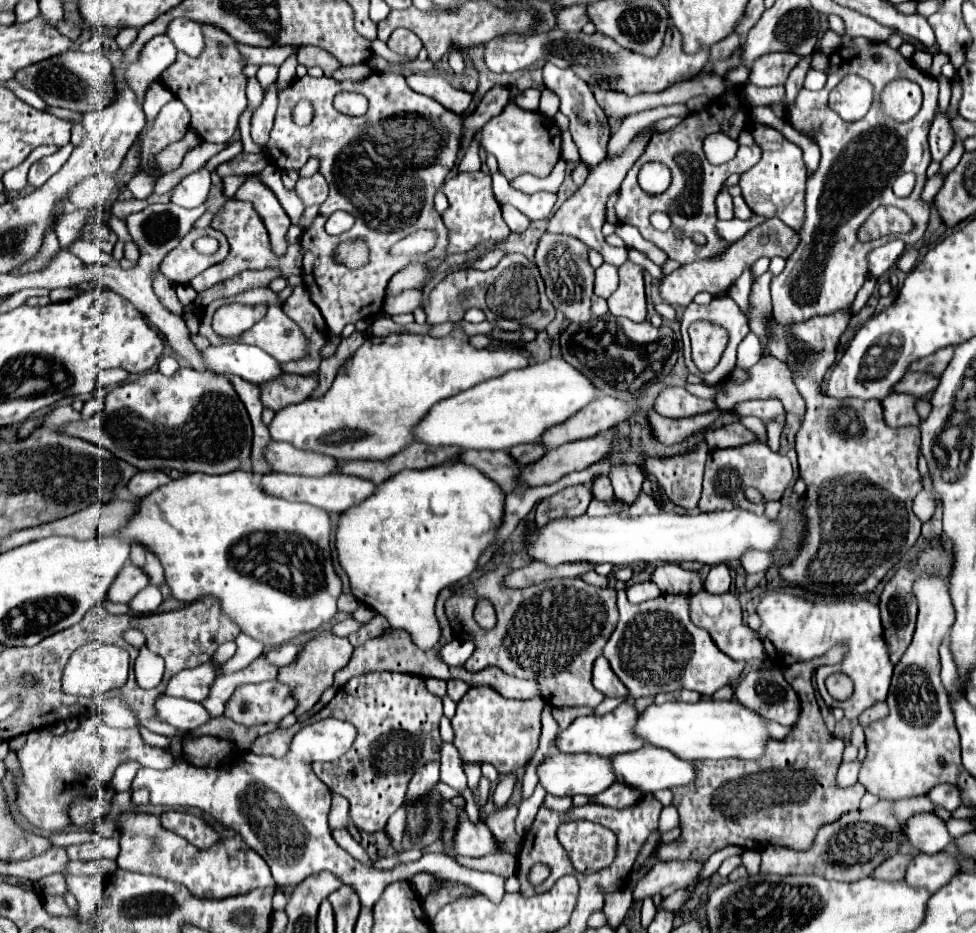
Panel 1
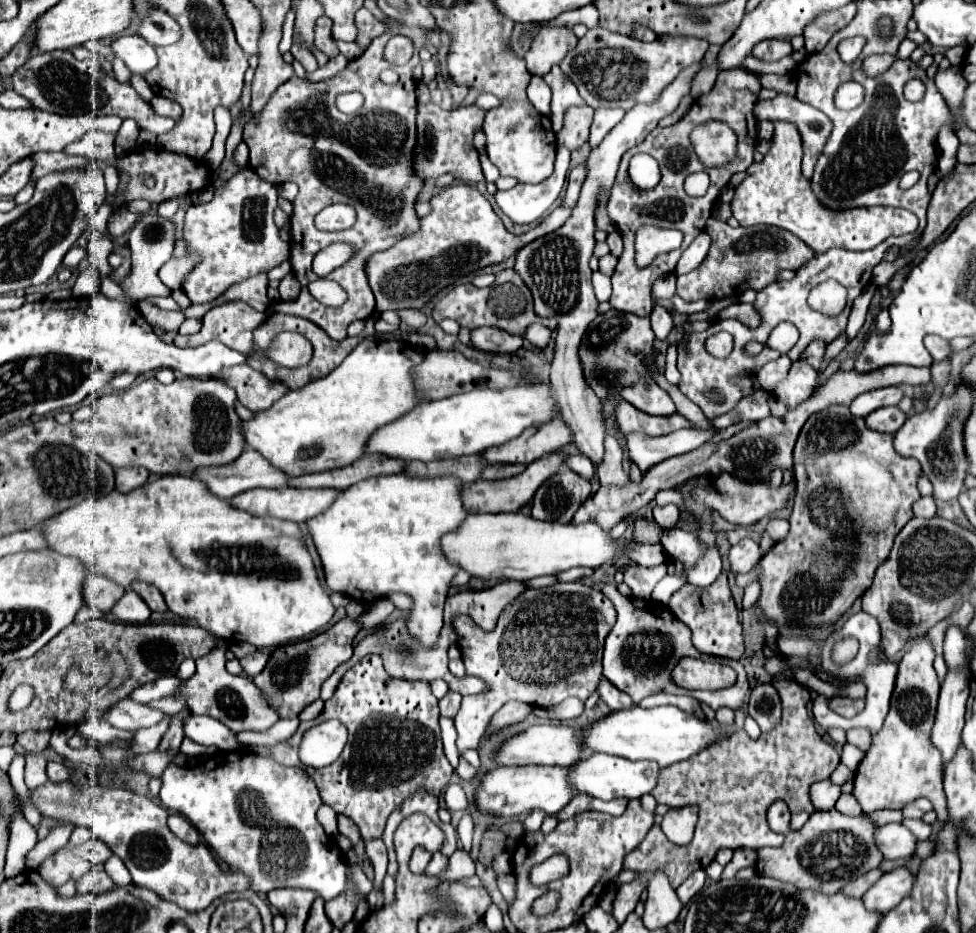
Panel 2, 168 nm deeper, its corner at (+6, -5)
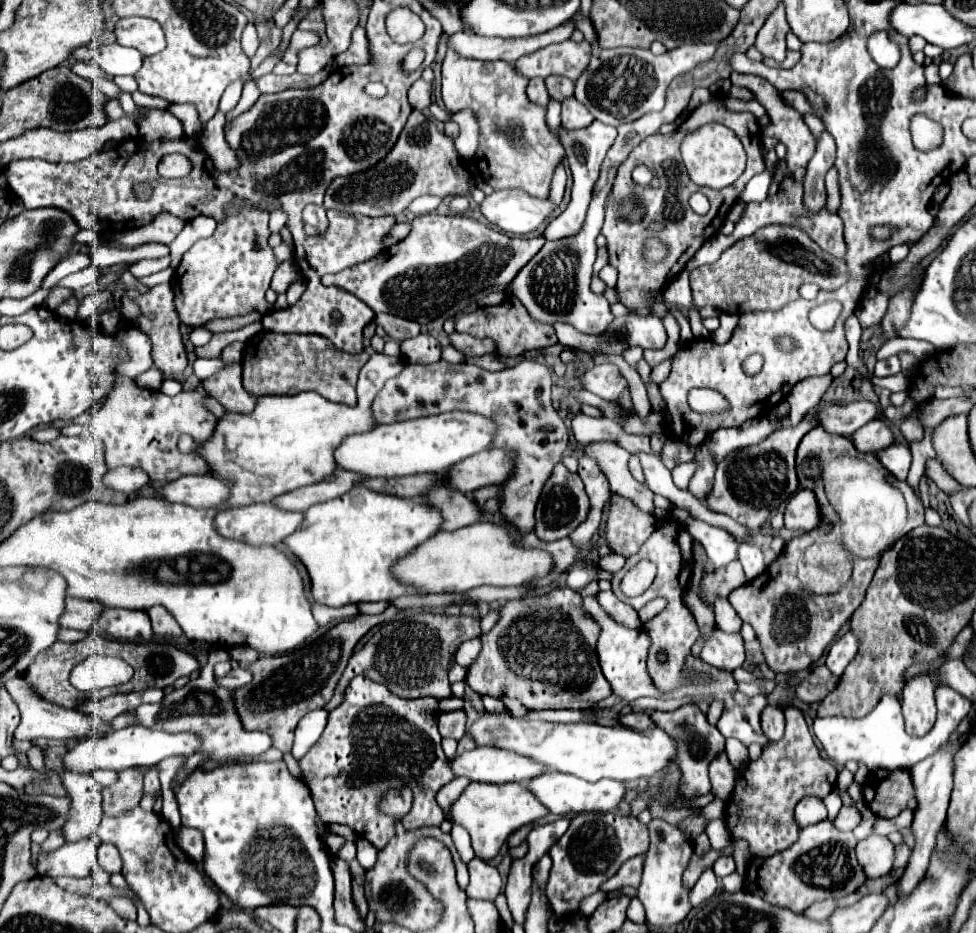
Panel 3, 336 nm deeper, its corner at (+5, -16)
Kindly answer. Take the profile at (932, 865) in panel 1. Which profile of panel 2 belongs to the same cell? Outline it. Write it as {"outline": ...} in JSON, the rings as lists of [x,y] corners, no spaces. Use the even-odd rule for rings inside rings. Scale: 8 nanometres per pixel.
{"outline":[[[906,867],[888,871],[880,877],[880,881],[876,885],[870,887],[870,891],[864,893],[864,897],[862,897],[864,905],[868,909],[878,909],[878,911],[886,913],[912,893],[914,881],[916,881],[916,873],[908,871]]]}

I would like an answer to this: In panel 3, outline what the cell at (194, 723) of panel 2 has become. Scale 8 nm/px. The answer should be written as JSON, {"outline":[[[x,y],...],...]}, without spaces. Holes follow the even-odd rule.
{"outline":[[[127,726],[119,732],[107,734],[107,736],[89,736],[81,742],[77,742],[75,748],[71,748],[63,756],[63,770],[89,774],[95,770],[125,770],[131,766],[151,766],[167,756],[191,756],[195,752],[195,736],[191,734],[169,734],[169,732],[149,732],[147,728]]]}

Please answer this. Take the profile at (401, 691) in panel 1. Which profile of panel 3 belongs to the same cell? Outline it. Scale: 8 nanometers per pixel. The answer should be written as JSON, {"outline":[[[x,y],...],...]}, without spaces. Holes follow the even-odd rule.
{"outline":[[[367,676],[353,678],[343,704],[329,712],[325,732],[299,760],[319,818],[325,824],[337,822],[351,826],[359,838],[365,834],[365,838],[381,850],[395,838],[395,822],[377,810],[379,794],[387,788],[411,786],[413,810],[402,818],[404,827],[417,830],[423,826],[439,826],[445,814],[435,802],[435,794],[443,784],[453,780],[453,776],[447,772],[437,720],[439,706],[435,698],[405,700],[391,694],[383,684],[367,680]]]}

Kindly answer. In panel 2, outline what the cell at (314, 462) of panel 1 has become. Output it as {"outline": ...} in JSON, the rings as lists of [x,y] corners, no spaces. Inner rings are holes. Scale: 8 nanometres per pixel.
{"outline":[[[246,447],[242,455],[230,465],[198,469],[196,477],[206,481],[212,493],[226,499],[232,499],[238,493],[244,493],[256,487],[282,489],[290,479],[284,471],[274,467],[270,461],[266,461],[266,457],[262,457],[252,447]]]}

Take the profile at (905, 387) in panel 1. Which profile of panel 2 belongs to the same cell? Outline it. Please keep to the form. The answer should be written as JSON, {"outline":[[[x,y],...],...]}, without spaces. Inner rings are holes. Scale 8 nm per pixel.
{"outline":[[[884,387],[884,389],[874,389],[868,393],[858,395],[852,403],[850,403],[850,411],[856,417],[866,417],[868,413],[880,409],[880,407],[890,407],[890,405],[898,405],[900,399],[904,397],[904,391],[900,387]]]}

